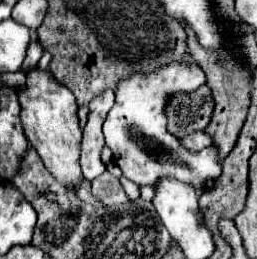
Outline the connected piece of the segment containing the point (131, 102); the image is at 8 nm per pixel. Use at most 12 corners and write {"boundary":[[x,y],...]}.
{"boundary":[[194,62],[120,82],[104,122],[126,178],[192,184],[222,174],[214,146],[190,154],[166,102],[206,84]]}

